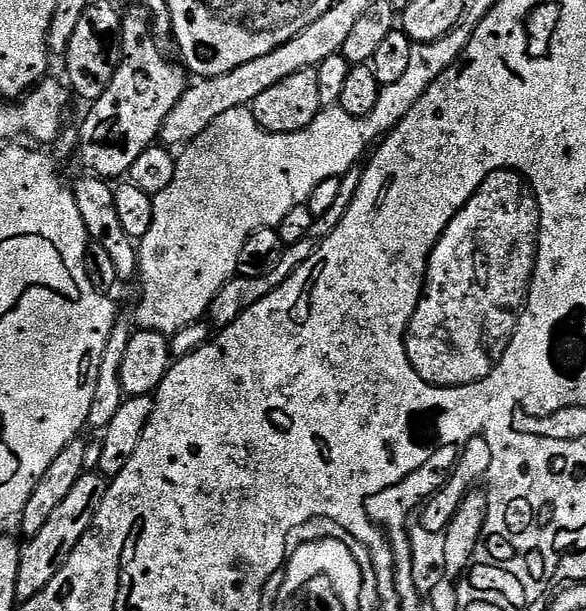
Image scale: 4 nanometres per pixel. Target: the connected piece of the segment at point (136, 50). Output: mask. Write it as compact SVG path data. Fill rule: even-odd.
M136 16L123 17L120 58L114 78L110 78L104 93L91 101L89 108L92 109L80 124L80 160L89 173L101 178L127 177L138 154L157 139L166 114L174 108L174 102L182 98L190 83L185 69L175 59L167 60L169 57L156 48L153 39L136 40L139 24Z

